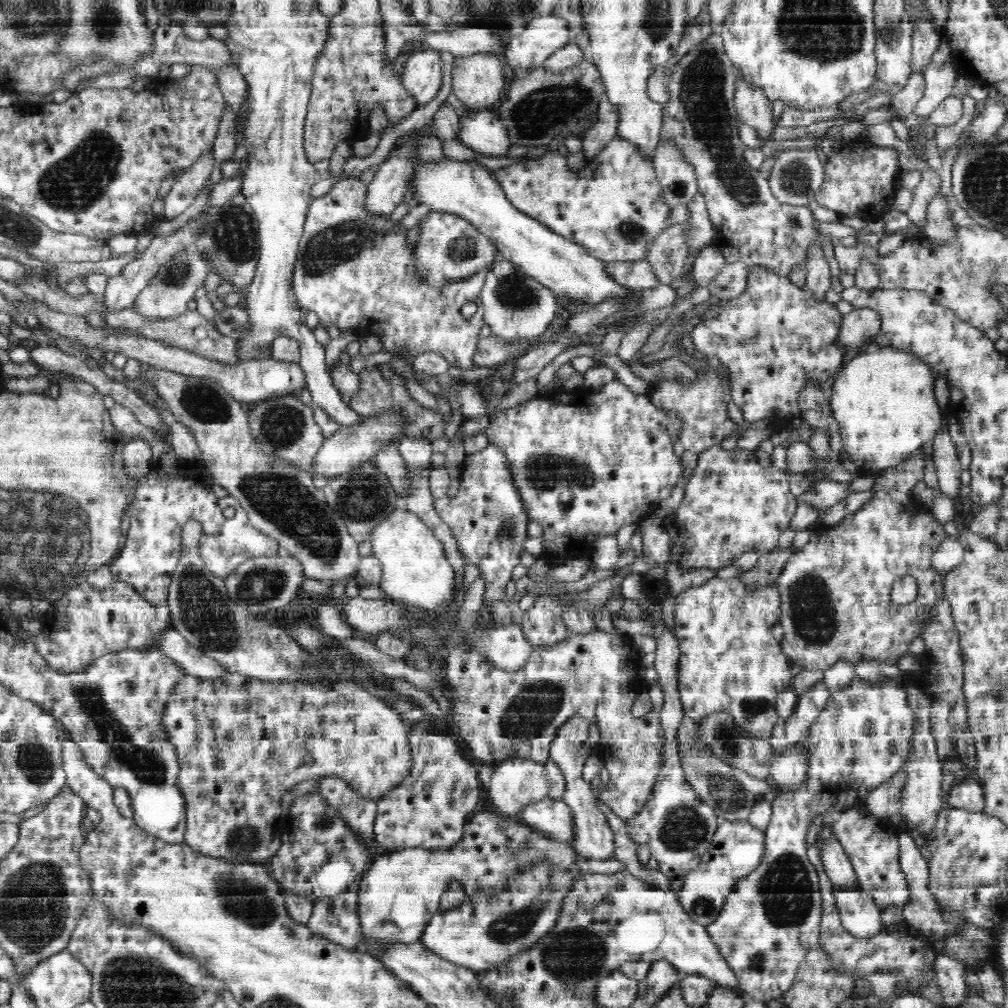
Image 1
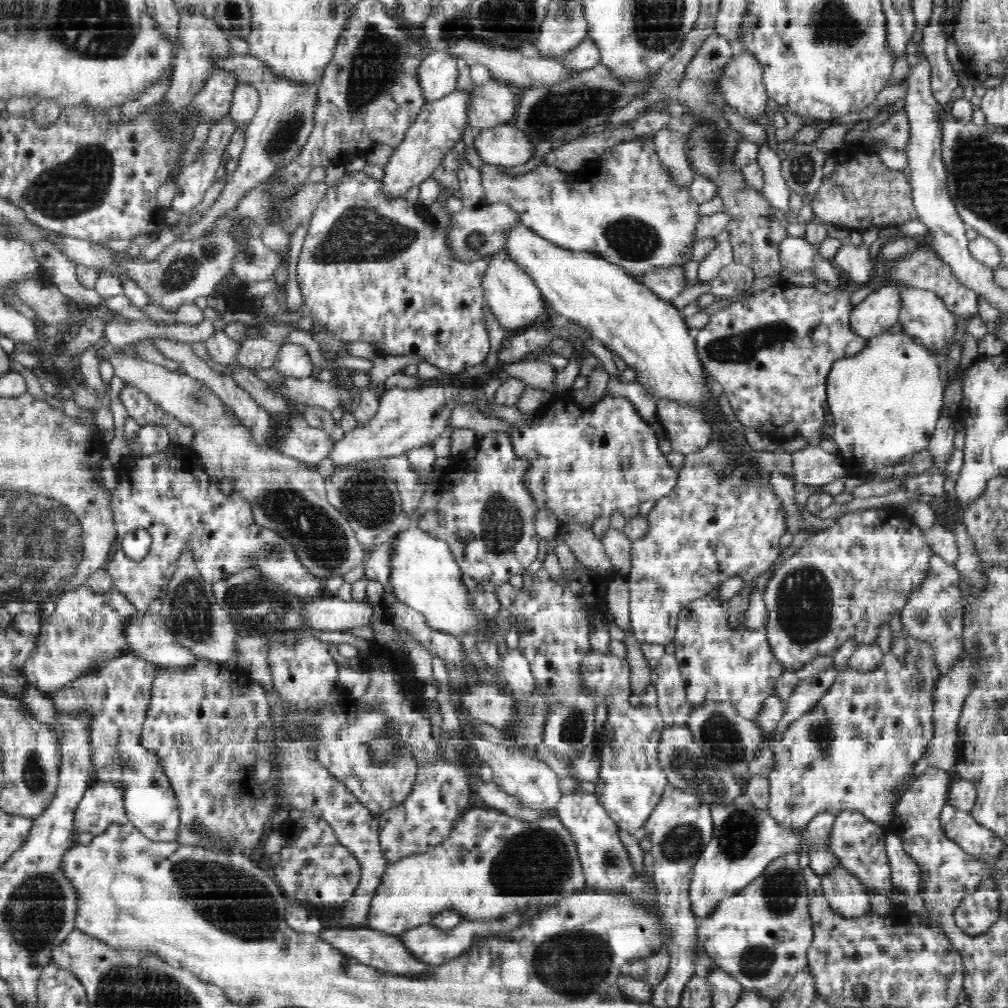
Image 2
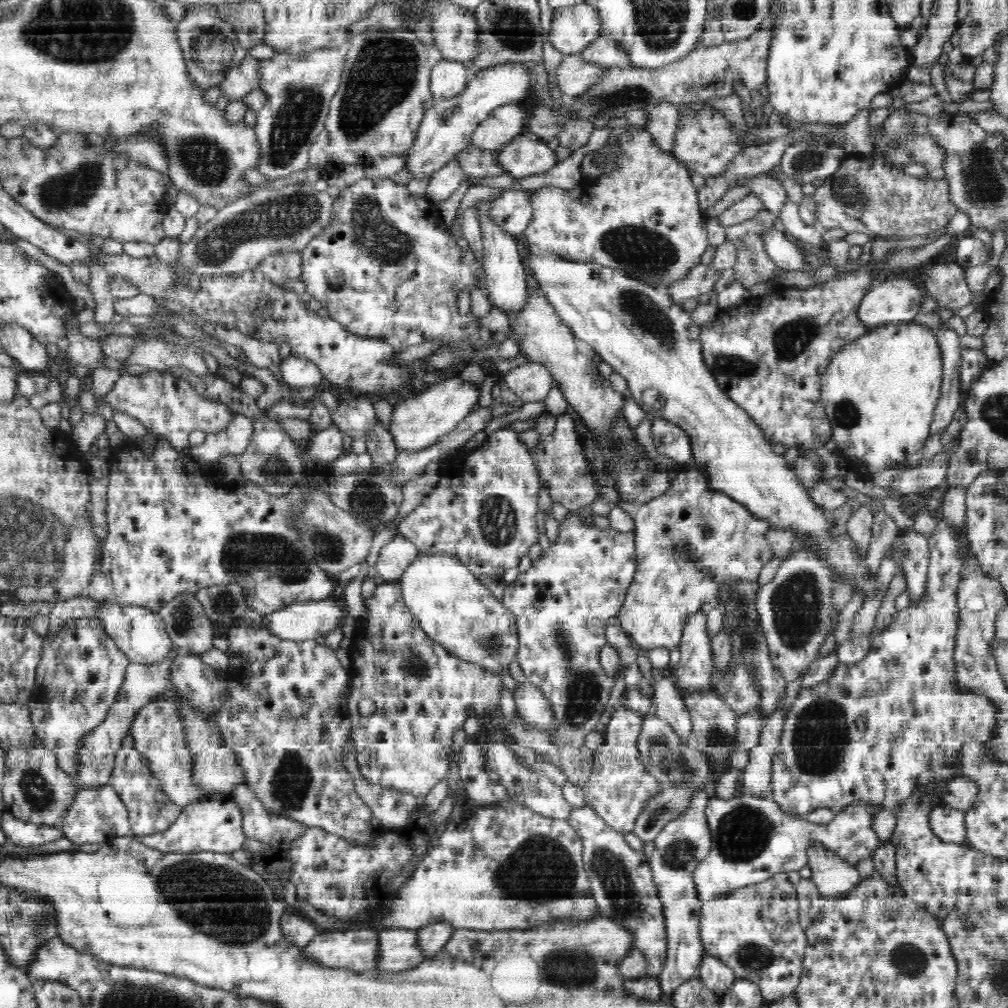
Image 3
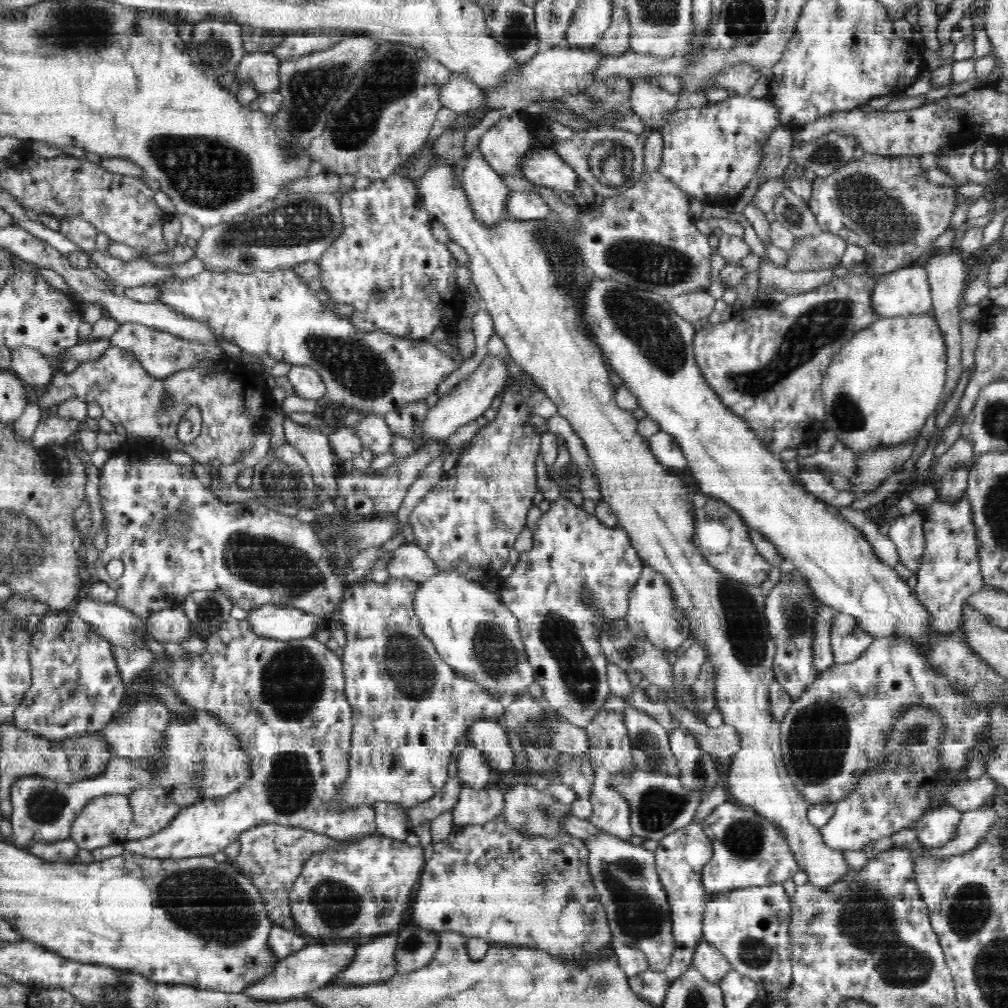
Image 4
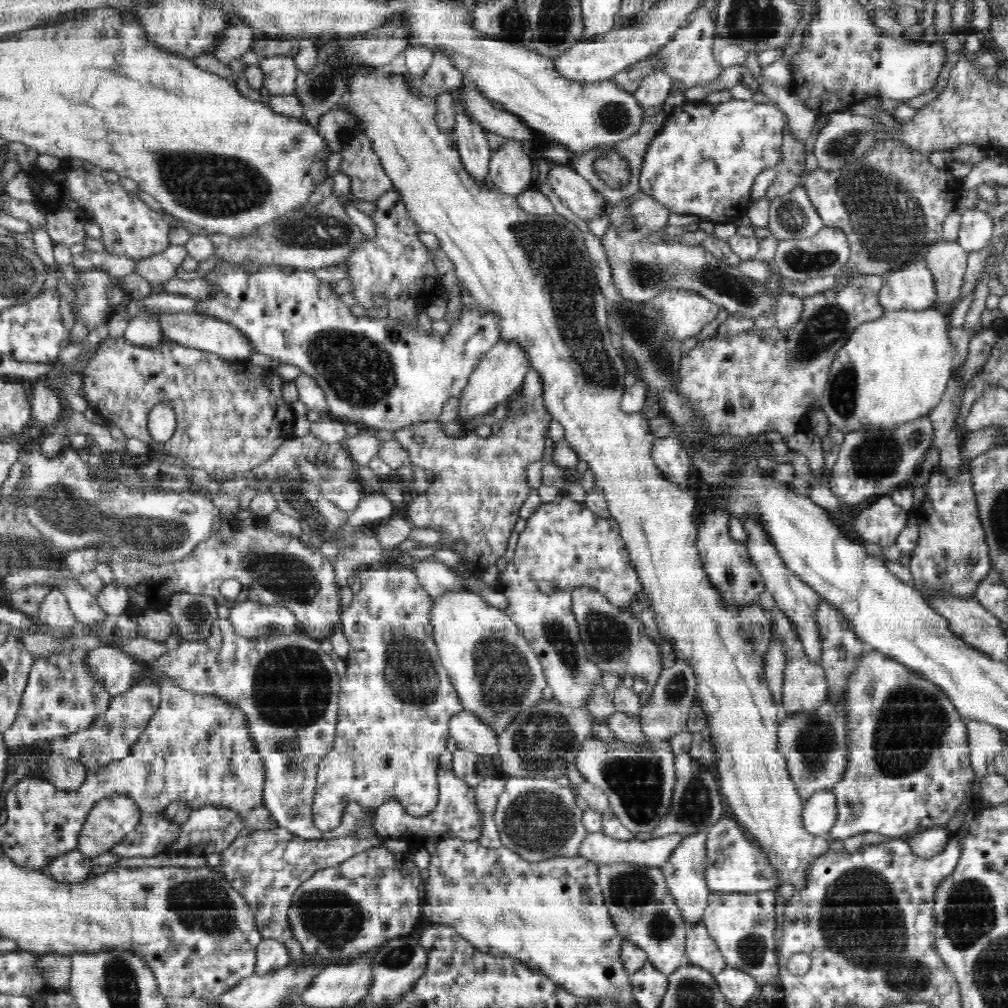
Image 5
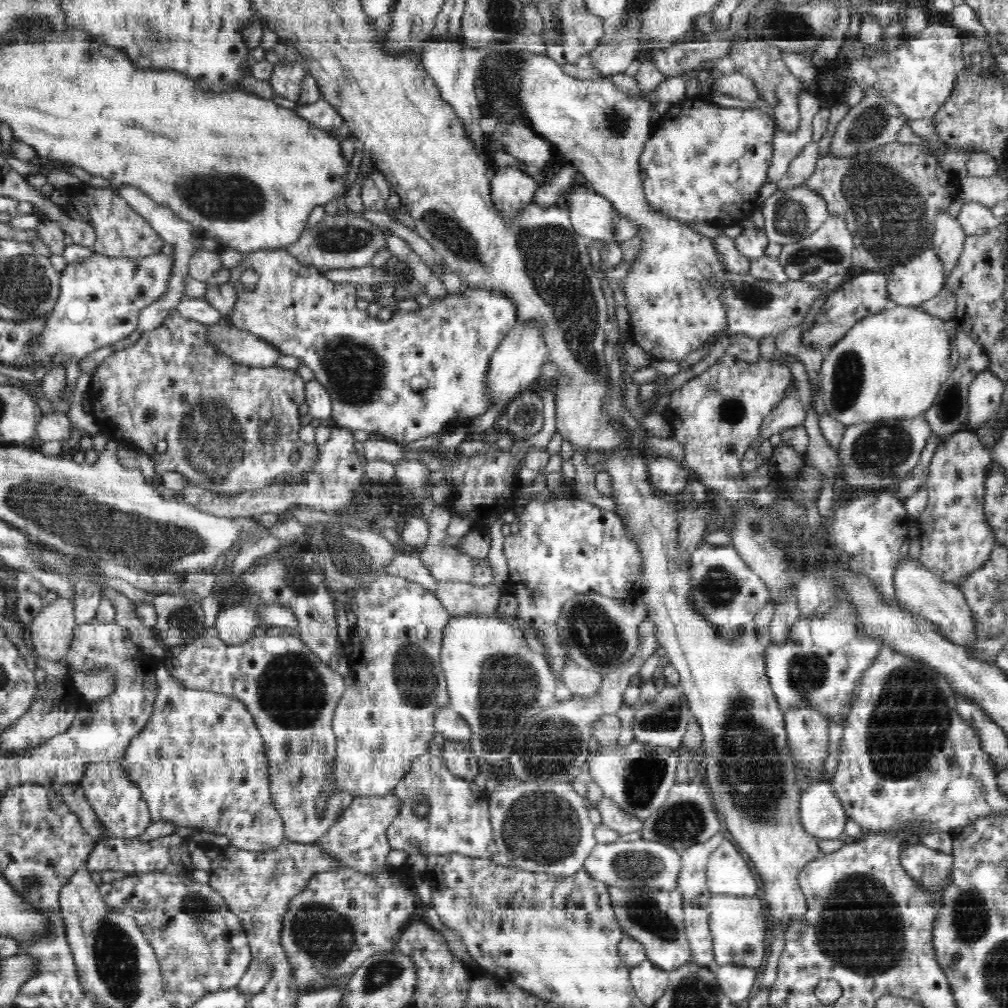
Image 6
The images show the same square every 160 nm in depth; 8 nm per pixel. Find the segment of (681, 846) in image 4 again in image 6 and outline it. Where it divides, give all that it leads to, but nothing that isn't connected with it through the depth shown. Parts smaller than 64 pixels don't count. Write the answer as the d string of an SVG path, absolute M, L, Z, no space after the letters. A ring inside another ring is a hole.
M720 832L712 836L711 840L697 842L680 853L681 868L677 877L677 889L683 900L706 908L712 895L707 887L707 864L722 841L724 835Z

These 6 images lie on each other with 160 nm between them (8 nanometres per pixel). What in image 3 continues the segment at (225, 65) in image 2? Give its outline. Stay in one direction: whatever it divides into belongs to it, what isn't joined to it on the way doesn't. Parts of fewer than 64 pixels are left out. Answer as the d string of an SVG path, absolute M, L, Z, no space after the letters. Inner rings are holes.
M338 47L312 52L308 58L276 53L272 58L259 60L260 90L266 94L267 102L257 113L255 125L261 147L257 170L266 178L282 178L309 165L309 151L324 131L333 97L341 84L339 76L345 54L345 48Z

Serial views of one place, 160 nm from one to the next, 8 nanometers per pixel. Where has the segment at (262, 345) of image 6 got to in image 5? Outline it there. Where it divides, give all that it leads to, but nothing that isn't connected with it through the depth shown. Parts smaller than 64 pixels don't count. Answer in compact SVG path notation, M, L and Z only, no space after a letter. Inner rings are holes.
M178 312L178 314L167 315L163 313L154 313L154 316L160 321L162 330L166 330L165 335L167 339L175 343L180 343L190 348L213 352L219 354L223 359L234 362L246 361L254 354L254 349L252 349L250 341L240 332L240 329L216 317L202 315L200 312L196 314Z

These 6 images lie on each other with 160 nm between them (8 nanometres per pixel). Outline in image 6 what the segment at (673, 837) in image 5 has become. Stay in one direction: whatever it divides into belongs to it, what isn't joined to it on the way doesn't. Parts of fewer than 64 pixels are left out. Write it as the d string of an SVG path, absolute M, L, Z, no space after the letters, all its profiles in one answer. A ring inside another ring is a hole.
M644 839L635 842L623 842L618 840L613 844L598 843L594 850L591 850L590 856L586 858L584 869L590 873L596 880L603 881L608 887L616 885L622 889L650 890L658 889L677 889L677 877L680 874L681 855L674 848L664 844Z

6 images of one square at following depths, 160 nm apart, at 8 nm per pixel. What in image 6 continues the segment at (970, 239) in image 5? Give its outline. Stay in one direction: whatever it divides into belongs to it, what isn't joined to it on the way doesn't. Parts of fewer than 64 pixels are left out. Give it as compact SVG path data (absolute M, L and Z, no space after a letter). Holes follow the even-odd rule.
M965 201L957 220L967 236L984 236L997 226L991 207L976 201Z

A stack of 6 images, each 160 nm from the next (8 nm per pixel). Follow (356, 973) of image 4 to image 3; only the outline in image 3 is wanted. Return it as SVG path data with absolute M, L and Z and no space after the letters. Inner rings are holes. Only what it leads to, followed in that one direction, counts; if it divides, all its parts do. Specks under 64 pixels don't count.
M405 928L384 929L380 936L380 972L400 972L428 960L417 945L416 929Z

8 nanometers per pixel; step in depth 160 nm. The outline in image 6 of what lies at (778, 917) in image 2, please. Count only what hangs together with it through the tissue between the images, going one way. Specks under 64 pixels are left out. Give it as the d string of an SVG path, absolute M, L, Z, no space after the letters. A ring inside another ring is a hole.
M711 895L706 904L709 914L709 929L711 932L715 953L715 964L736 965L759 969L764 964L766 950L764 936L768 919L767 907L761 896L748 897L736 895Z

